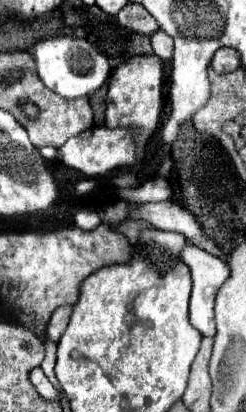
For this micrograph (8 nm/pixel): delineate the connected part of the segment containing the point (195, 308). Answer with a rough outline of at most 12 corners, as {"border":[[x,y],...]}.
{"border":[[193,244],[179,260],[191,272],[189,320],[215,336],[213,300],[229,268]]}

